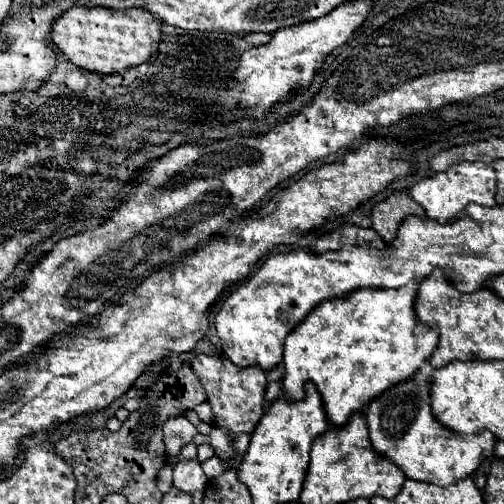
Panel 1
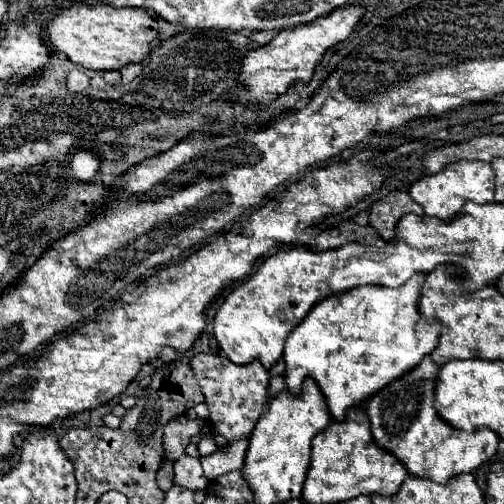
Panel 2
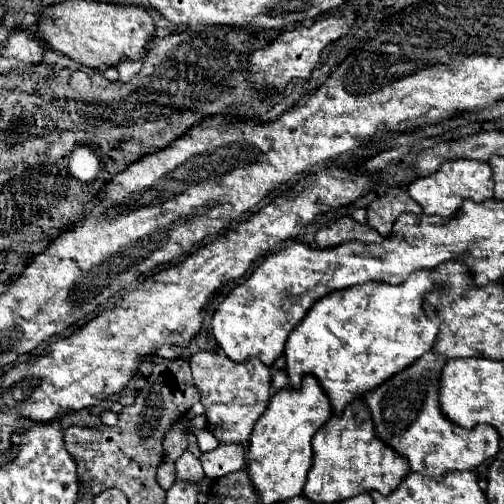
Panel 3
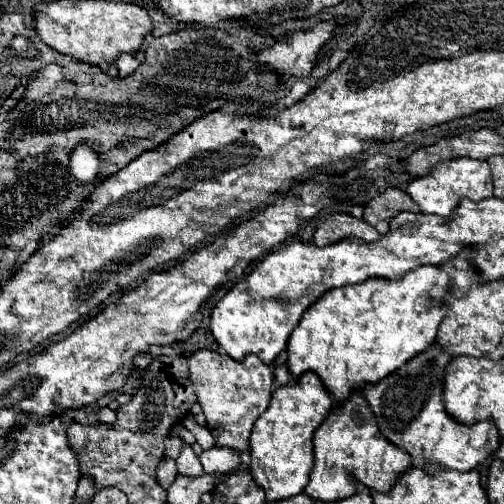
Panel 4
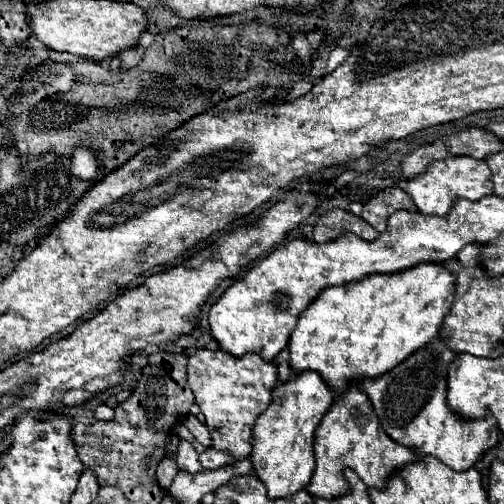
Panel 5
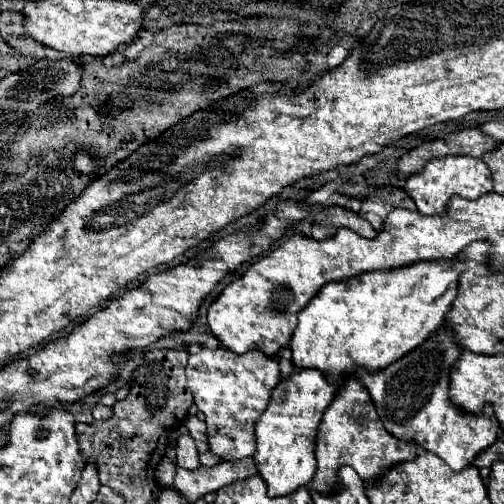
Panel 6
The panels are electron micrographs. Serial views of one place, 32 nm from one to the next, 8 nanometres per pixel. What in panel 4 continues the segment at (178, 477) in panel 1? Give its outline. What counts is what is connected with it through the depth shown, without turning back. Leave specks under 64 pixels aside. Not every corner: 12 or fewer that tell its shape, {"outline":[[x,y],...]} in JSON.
{"outline":[[184,444],[176,458],[178,474],[198,476],[202,464],[190,444]]}

